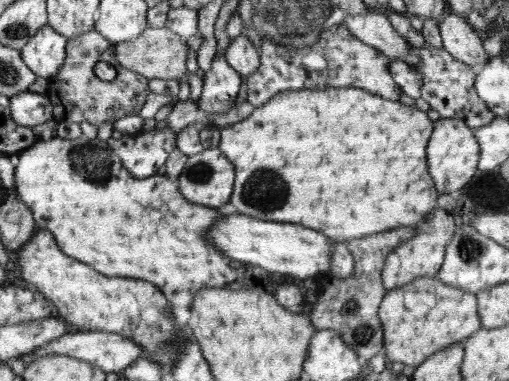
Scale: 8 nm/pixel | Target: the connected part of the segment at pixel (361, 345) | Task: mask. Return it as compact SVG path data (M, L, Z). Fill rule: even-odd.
M401 225L386 232L346 241L349 253L353 256L353 275L349 275L347 279L339 279L327 273L325 279L329 285L323 285L323 288L318 290L317 301L309 307L307 314L313 327L316 330L331 329L339 333L342 340L358 353L363 362L370 360L384 347L384 331L378 316L380 303L387 292L381 281L384 261L394 247L411 239L413 234L413 226Z

